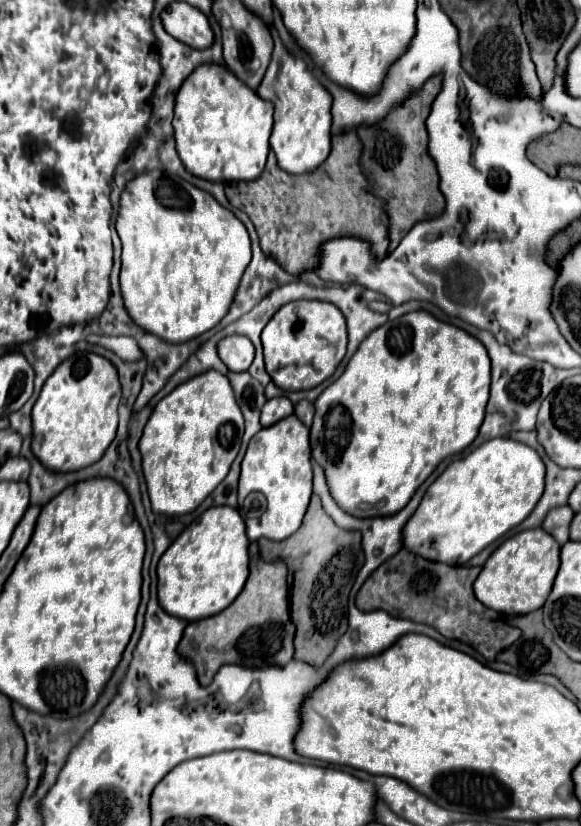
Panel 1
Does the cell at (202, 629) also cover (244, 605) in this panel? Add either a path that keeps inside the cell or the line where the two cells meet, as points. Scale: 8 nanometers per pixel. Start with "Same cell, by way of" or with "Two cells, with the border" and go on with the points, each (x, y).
Same cell, by way of (225, 636)

